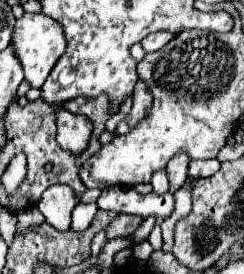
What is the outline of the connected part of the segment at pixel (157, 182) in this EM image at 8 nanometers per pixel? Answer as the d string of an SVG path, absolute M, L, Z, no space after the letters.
M159 170L159 172L153 174L153 178L151 178L151 186L153 186L153 192L157 192L157 194L163 194L163 192L169 190L169 182L167 182L167 174L165 174L165 170Z

